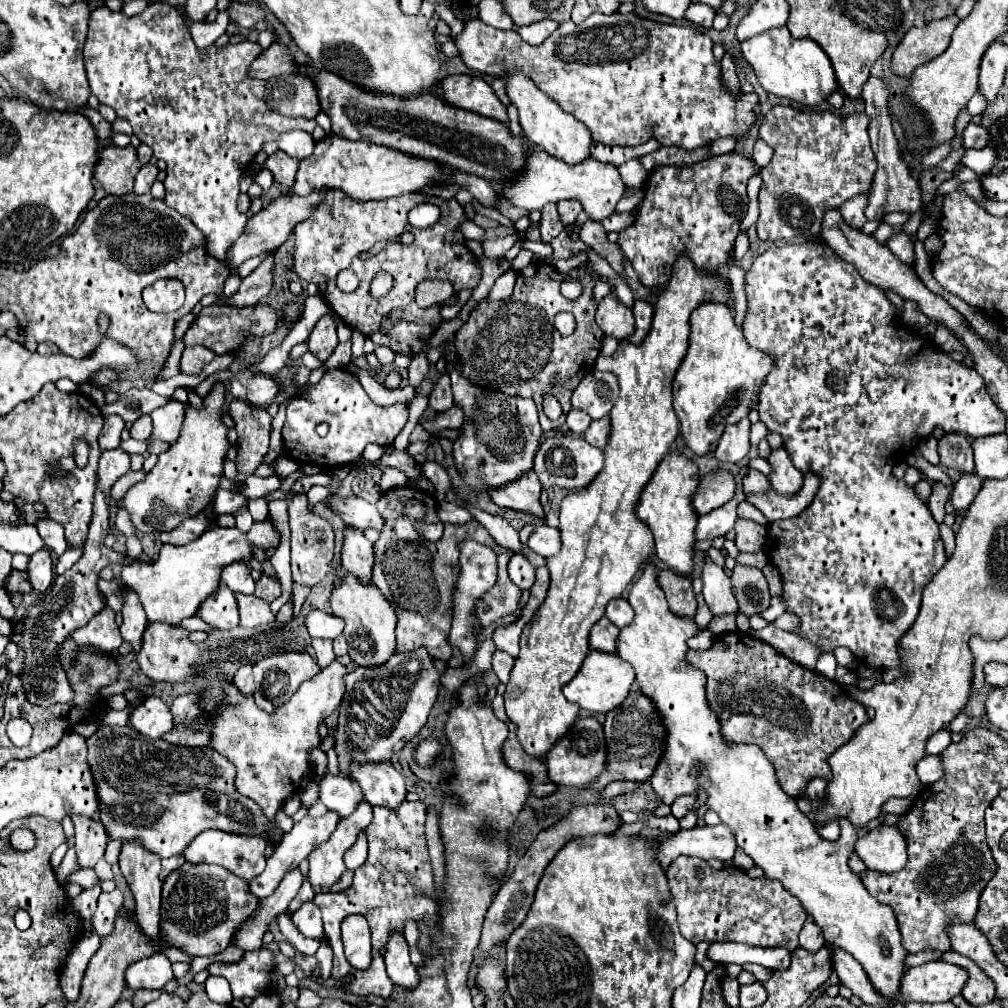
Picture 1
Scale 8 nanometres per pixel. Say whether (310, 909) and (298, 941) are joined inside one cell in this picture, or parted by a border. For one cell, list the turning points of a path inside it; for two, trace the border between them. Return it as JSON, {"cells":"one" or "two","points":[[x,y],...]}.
{"cells":"two","points":[[290,916],[292,923],[296,926],[296,929],[301,934],[304,934],[309,938],[314,938],[321,941]]}

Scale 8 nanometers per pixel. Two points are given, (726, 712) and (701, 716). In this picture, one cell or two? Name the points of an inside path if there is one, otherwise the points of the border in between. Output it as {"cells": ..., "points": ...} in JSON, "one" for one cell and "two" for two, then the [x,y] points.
{"cells":"two","points":[[690,663],[694,667],[700,668],[706,674],[708,703],[719,719],[724,739],[734,743],[756,744],[764,752]]}

